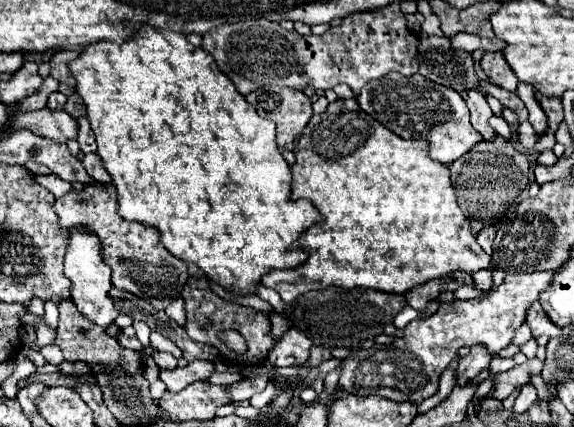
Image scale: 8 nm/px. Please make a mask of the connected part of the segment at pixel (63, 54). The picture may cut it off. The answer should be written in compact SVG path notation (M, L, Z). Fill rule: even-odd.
M56 51L50 59L50 75L58 81L58 83L64 83L68 87L72 87L74 79L68 71L68 61L74 59L78 55L78 51Z

